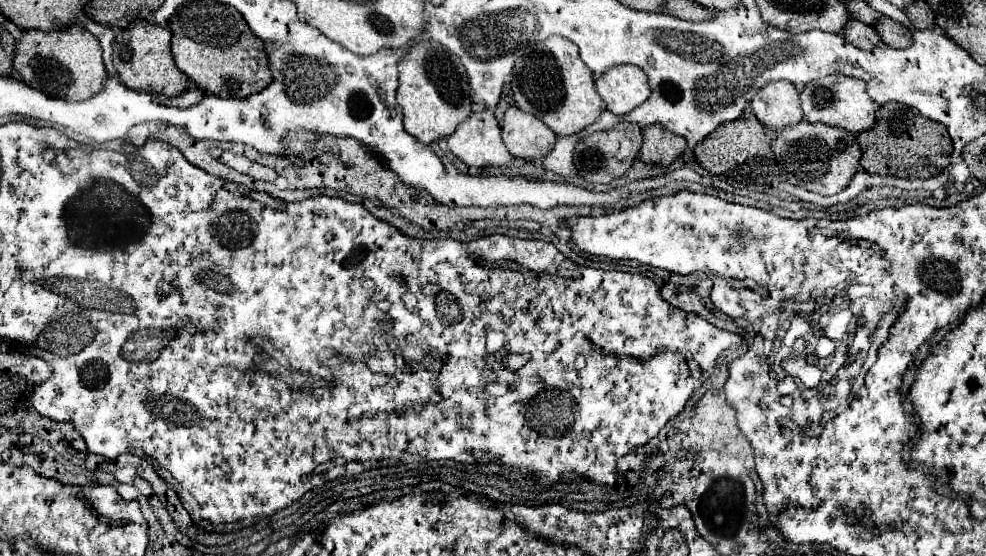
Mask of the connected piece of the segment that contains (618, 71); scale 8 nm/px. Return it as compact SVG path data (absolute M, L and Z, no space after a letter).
M618 65L608 69L598 81L596 91L614 115L630 113L650 97L650 83L646 73L636 65Z

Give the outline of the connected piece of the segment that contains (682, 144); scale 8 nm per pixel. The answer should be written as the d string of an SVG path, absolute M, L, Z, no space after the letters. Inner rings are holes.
M658 125L644 129L644 143L640 149L640 161L650 165L670 165L676 157L680 157L686 149L686 139L680 135L672 135L664 127Z

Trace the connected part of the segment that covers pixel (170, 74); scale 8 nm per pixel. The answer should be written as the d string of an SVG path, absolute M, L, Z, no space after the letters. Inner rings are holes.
M134 21L126 29L122 29L122 33L112 43L112 61L118 69L118 75L122 77L122 83L136 91L152 91L168 97L180 95L186 89L188 77L174 63L174 57L170 53L170 39L170 29L146 21Z

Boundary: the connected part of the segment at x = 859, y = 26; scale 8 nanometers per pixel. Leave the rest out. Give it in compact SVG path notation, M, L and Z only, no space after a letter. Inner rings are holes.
M856 19L848 21L848 25L844 27L844 37L858 49L864 49L864 51L872 51L876 47L882 47L884 41L880 39L878 31L866 23L860 23Z

